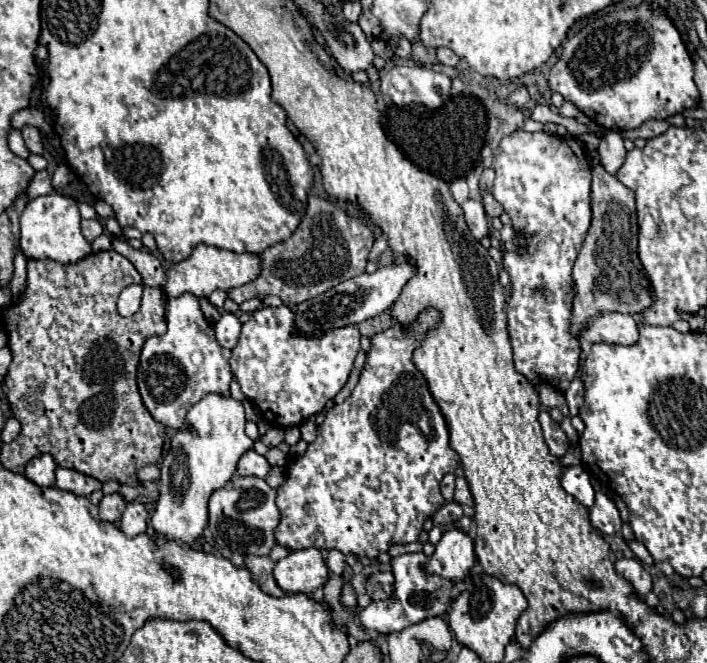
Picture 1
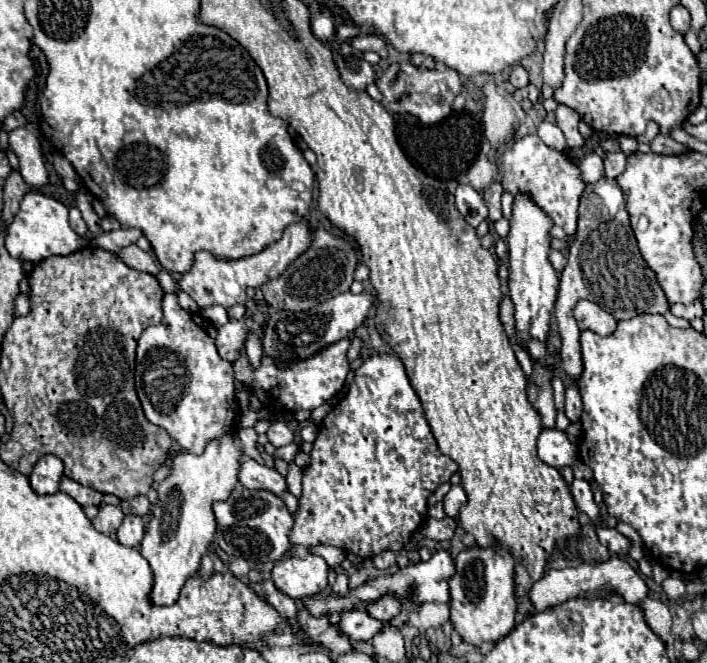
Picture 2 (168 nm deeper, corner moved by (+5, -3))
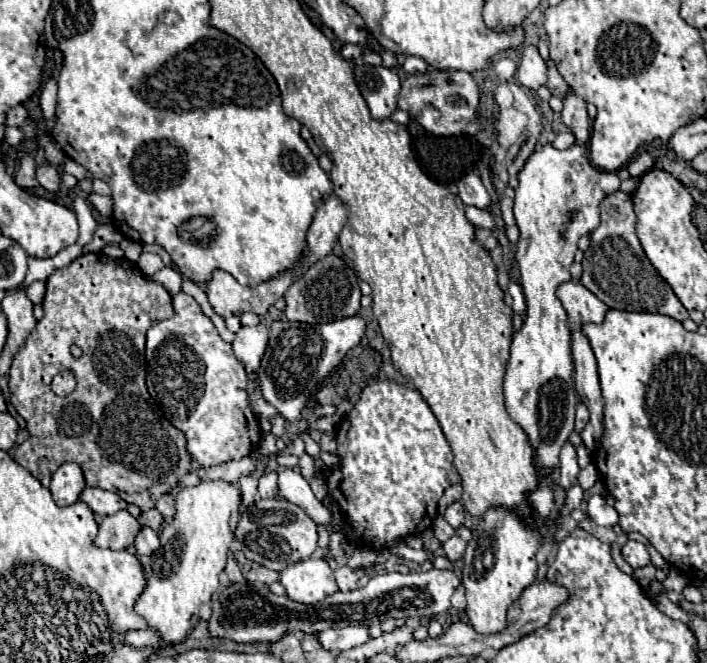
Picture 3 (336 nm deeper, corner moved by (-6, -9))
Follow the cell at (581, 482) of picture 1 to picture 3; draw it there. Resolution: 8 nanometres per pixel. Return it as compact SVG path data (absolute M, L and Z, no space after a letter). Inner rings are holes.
M591 496L587 502L587 514L589 518L605 528L611 528L613 524L617 524L617 510L601 496Z

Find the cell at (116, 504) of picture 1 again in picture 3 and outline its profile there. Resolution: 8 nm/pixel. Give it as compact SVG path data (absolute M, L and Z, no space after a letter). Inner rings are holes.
M119 510L113 516L107 516L99 524L99 534L95 538L95 544L99 548L111 548L111 550L123 550L133 544L135 534L141 530L139 522L127 512Z

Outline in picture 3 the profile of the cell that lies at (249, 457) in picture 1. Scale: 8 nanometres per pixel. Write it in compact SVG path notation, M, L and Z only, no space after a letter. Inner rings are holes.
M283 468L279 470L279 480L277 480L277 490L279 496L297 504L299 508L305 510L307 516L311 516L313 522L323 524L329 530L331 524L331 514L329 510L315 498L315 494L309 488L309 482L301 476L301 472L297 470L289 470Z

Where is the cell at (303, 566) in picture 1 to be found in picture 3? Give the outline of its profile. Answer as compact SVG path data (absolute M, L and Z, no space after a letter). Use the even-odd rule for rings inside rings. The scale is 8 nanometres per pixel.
M309 558L287 566L281 572L281 584L287 596L301 604L317 604L339 590L335 574L323 558Z

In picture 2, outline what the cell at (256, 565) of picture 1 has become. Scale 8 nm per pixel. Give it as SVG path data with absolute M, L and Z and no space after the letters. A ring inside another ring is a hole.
M264 580L264 582L262 582L262 588L268 592L268 604L270 604L284 620L288 620L288 624L296 626L296 622L298 622L298 620L296 620L298 608L294 606L294 600L292 600L290 596L282 594L282 592L274 586L272 580Z

